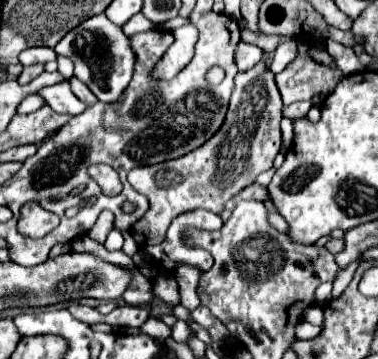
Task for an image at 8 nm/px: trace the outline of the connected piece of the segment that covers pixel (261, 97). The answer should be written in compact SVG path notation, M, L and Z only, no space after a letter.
M265 57L249 71L237 75L229 111L221 129L193 153L151 167L137 167L129 173L129 183L139 193L147 195L151 207L131 235L139 247L163 243L171 221L193 209L207 209L217 215L225 211L225 203L241 189L255 183L257 175L273 167L275 155L281 151L281 95L275 85L275 75L267 69Z

